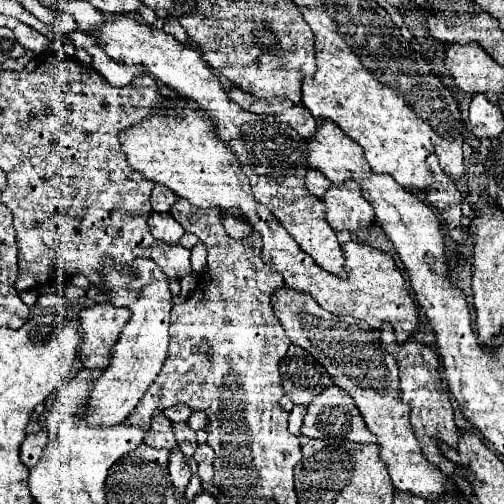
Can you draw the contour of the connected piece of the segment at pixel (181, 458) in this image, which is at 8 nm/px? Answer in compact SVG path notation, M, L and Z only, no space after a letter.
M174 449L170 453L170 463L168 463L168 469L170 469L170 475L172 475L172 483L176 487L176 493L184 493L192 473L190 473L190 467L186 463L186 455L180 451L180 449Z

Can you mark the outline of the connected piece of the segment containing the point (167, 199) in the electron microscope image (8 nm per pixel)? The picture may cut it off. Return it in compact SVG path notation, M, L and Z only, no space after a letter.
M154 185L154 191L152 191L152 209L154 211L170 211L172 203L176 201L178 197L164 185Z

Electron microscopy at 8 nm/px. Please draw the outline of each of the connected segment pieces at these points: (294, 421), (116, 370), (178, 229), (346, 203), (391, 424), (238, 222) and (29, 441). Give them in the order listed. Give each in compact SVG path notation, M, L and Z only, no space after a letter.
M296 405L292 411L290 411L290 433L292 435L296 435L296 437L300 437L300 423L302 423L302 419L304 419L304 411L306 411L306 407L304 405Z
M136 259L128 271L120 271L116 263L100 265L104 291L112 305L128 307L132 317L120 333L118 343L112 349L112 357L102 377L92 383L86 407L82 411L82 421L90 427L114 427L120 425L128 413L134 411L146 389L152 385L162 369L168 351L168 321L172 309L172 293L168 287L168 277L152 263L152 259Z
M152 213L148 225L150 225L150 233L168 245L176 245L184 235L182 225L170 213Z
M356 183L330 185L322 201L326 205L326 219L336 233L354 233L372 227L374 209L362 197L362 191Z
M280 289L274 299L274 311L290 337L298 347L312 353L314 359L328 371L332 381L346 389L356 407L360 409L368 429L378 437L380 459L384 461L388 475L398 491L410 491L426 501L438 501L448 485L448 477L434 467L420 451L420 445L408 423L410 405L400 399L398 365L394 357L382 347L380 333L368 327L364 321L352 317L338 317L322 309L308 293Z
M226 213L222 217L222 225L224 225L224 229L228 231L228 235L232 239L244 239L244 237L248 237L252 233L252 227L248 227L248 223L244 223L242 219L238 219L232 213Z
M38 431L32 435L26 435L22 449L20 449L20 459L22 463L30 469L32 465L36 465L40 461L40 455L44 451L44 447L48 445L48 433L46 431Z

